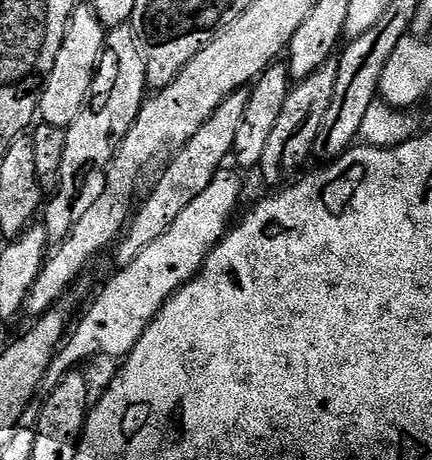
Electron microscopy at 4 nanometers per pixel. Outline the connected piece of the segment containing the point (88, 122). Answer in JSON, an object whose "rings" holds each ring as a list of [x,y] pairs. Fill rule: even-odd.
{"rings":[[[136,23],[114,24],[106,31],[105,49],[97,63],[97,73],[91,82],[91,90],[79,118],[65,129],[65,150],[61,180],[53,196],[48,197],[43,212],[44,223],[50,237],[60,242],[99,202],[99,194],[105,189],[105,174],[109,163],[115,158],[127,130],[136,122],[137,115],[147,99],[149,79],[147,78],[147,58],[149,53]]]}

